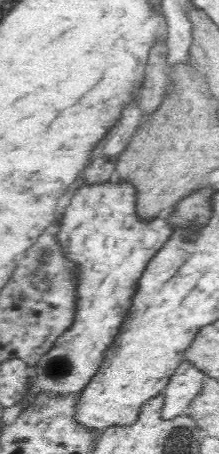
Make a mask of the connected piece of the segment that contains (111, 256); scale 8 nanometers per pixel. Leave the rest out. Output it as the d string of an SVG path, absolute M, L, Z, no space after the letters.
M107 181L107 183L81 183L77 189L71 191L71 199L69 199L69 205L63 209L63 217L61 217L61 229L59 229L59 241L63 241L63 249L67 251L67 256L71 257L73 262L77 262L79 267L79 276L77 279L77 289L78 297L76 301L76 311L75 311L75 323L72 327L62 336L59 336L50 351L43 354L39 360L39 365L35 366L35 369L31 372L34 376L35 383L33 385L28 385L28 387L33 386L31 389L31 394L24 398L25 406L30 402L29 397L33 397L36 393L41 390L53 391L57 393L69 393L69 392L81 392L84 385L88 382L88 379L96 372L99 367L100 361L103 359L103 353L105 353L107 347L111 345L111 342L115 339L115 333L119 331L123 319L125 319L125 313L129 311L129 307L132 305L133 297L137 294L139 280L142 277L146 267L147 262L152 258L152 255L163 245L164 241L167 241L170 233L172 232L171 221L167 219L167 213L162 215L151 216L151 219L141 219L137 215L137 209L135 209L135 203L137 201L137 191L133 187L131 181Z

